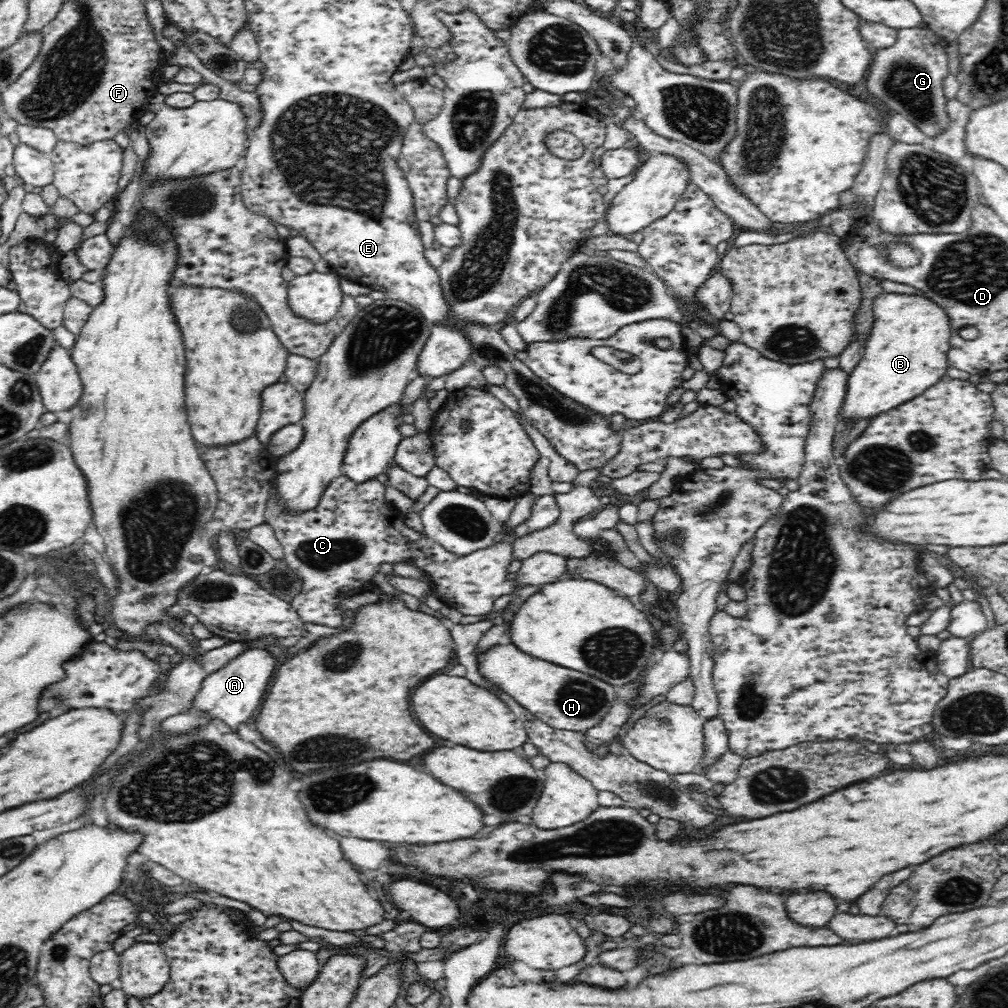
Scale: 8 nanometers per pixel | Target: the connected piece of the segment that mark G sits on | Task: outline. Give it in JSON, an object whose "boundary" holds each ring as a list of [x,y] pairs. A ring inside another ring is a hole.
{"boundary":[[[926,26],[899,29],[893,46],[874,50],[868,68],[870,73],[865,78],[870,94],[933,139],[939,137],[951,123],[946,110],[949,99],[944,95],[943,87],[943,81],[949,74],[949,58],[944,51],[946,44],[948,40]]]}

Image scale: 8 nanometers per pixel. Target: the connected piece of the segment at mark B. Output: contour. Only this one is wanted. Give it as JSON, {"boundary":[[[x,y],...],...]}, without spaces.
{"boundary":[[[884,292],[873,300],[874,325],[864,344],[861,361],[853,368],[847,381],[846,398],[841,408],[841,418],[852,422],[856,418],[874,418],[890,408],[923,394],[944,378],[949,364],[951,326],[950,317],[924,294],[896,294]]]}

